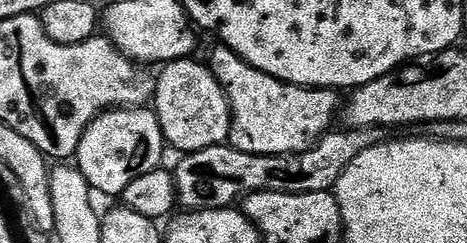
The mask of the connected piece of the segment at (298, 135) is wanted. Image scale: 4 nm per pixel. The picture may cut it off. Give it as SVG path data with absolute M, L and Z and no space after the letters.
M217 46L217 49L207 59L207 67L219 82L229 100L229 139L228 143L235 150L247 154L263 154L264 156L278 156L303 152L312 148L326 132L334 127L333 119L338 119L339 104L337 108L336 91L327 88L300 88L298 84L285 84L276 80L271 74L263 74L255 66L251 66L243 58L235 55L230 48Z

